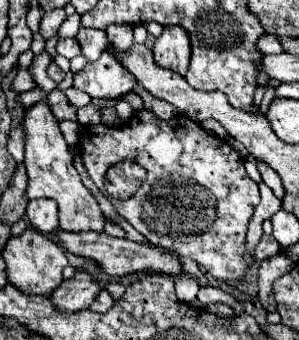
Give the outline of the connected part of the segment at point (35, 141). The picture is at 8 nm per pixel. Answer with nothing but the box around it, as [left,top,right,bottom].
[23,101,105,231]

